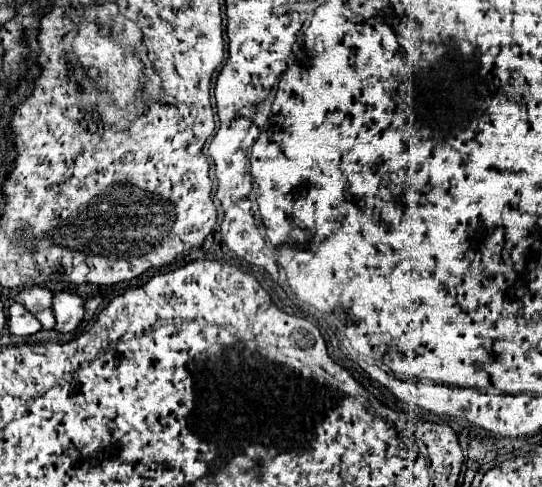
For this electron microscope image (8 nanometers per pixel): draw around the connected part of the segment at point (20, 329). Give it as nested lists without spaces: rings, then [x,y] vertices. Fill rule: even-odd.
[[[12,303],[8,313],[8,329],[12,335],[34,335],[42,329],[42,325],[24,305]]]

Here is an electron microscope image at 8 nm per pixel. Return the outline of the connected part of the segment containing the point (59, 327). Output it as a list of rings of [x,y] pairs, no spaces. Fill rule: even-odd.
[[[72,291],[56,293],[52,309],[56,317],[56,331],[60,333],[74,331],[84,319],[84,299]]]

